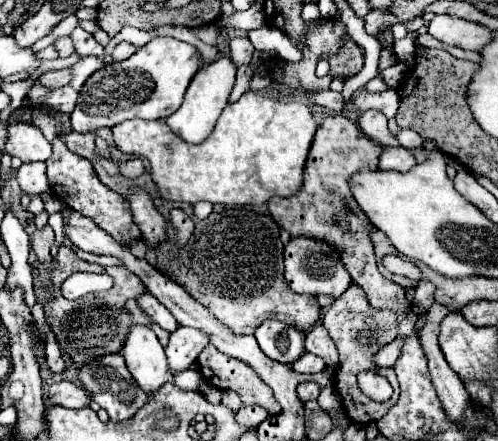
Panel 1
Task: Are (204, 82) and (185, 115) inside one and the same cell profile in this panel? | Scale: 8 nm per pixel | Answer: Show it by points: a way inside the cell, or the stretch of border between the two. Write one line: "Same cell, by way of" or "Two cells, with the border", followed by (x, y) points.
Same cell, by way of (198, 100)

